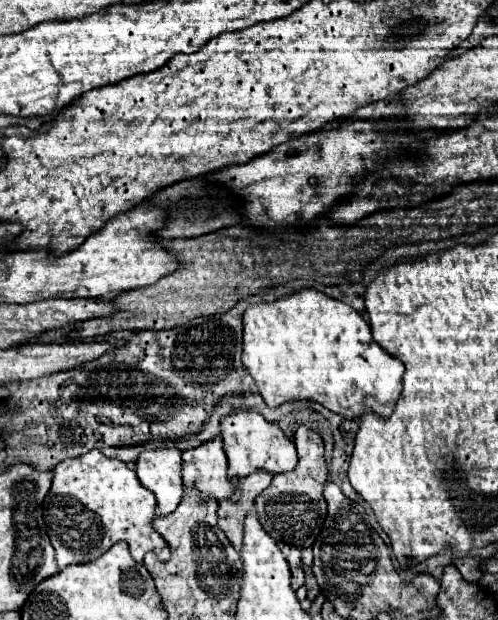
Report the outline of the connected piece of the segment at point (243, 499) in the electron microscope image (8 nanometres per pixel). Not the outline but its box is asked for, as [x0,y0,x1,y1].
[218,472,272,552]

